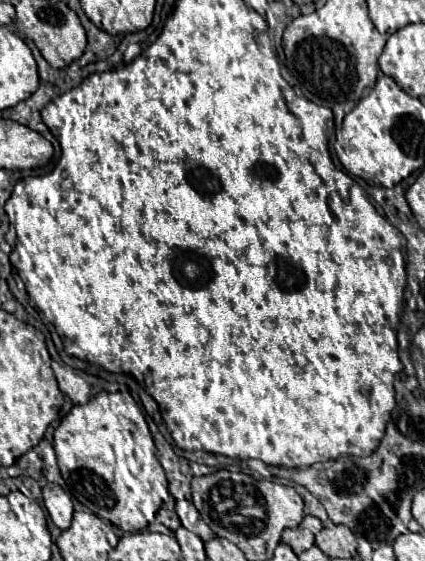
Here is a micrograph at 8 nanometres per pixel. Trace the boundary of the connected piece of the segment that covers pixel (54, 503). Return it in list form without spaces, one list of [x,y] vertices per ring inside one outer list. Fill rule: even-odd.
[[[46,484],[42,488],[44,506],[50,514],[50,520],[60,528],[66,530],[72,522],[72,500],[58,484]]]

